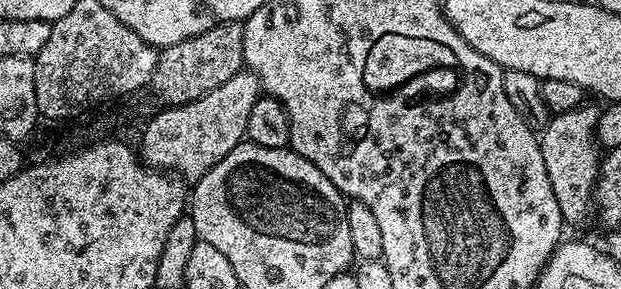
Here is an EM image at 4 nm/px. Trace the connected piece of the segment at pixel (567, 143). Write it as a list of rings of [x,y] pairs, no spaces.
[[[584,104],[564,114],[556,114],[543,127],[539,138],[541,156],[545,160],[545,172],[549,176],[549,184],[553,188],[553,197],[556,198],[557,208],[561,208],[561,216],[568,227],[581,225],[586,220],[587,213],[590,210],[592,213],[593,210],[595,181],[599,178],[601,165],[601,146],[596,139],[600,113],[600,107]]]

